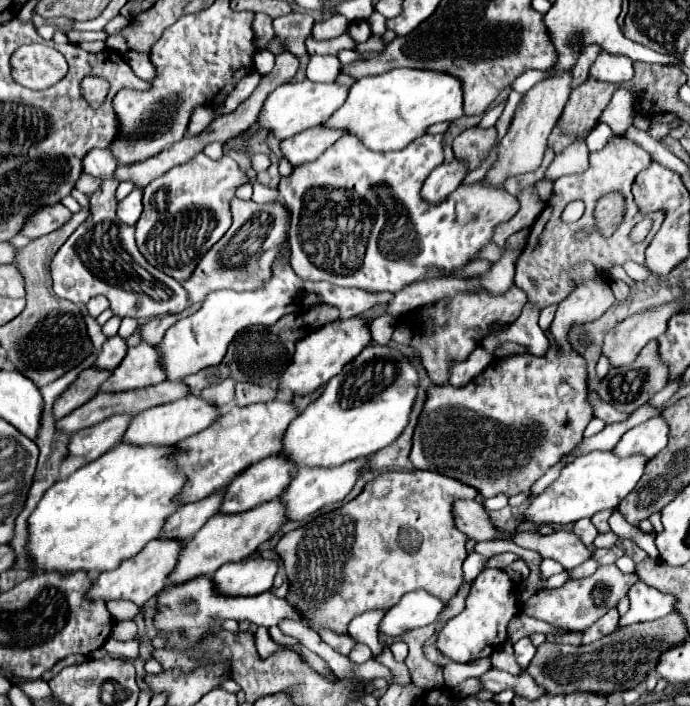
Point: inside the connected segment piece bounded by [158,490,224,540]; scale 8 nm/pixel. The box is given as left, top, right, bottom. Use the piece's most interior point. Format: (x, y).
(190, 518)

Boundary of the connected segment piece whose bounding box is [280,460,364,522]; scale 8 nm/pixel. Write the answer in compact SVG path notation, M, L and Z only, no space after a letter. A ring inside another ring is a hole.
M364 460L346 462L336 468L306 468L306 466L300 468L300 472L292 478L292 484L288 484L288 492L284 492L284 496L280 496L280 502L286 508L288 522L300 522L306 516L318 512L322 506L342 502L344 496L356 484L356 478L358 478L358 472L362 466L364 466Z

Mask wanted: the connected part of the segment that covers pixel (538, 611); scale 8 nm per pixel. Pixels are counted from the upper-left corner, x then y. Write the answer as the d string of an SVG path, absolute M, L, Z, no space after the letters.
M614 564L600 566L592 576L582 580L568 580L560 588L552 590L540 590L534 594L526 606L524 614L544 620L554 628L562 628L568 632L586 632L596 620L600 620L610 608L616 608L622 596L628 594L628 588L638 580L636 574L624 574Z

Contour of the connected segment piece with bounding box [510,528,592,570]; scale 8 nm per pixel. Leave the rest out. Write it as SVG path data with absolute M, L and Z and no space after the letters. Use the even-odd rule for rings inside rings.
M558 528L556 532L548 536L540 536L538 532L520 532L510 536L518 546L530 548L538 552L542 558L554 558L558 560L566 570L580 566L582 562L590 560L590 550L582 544L582 540L568 530Z

